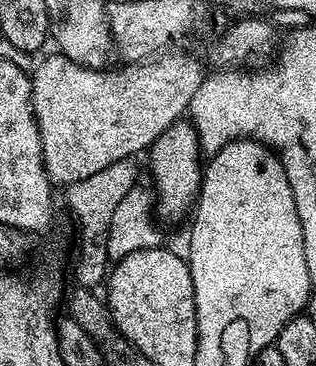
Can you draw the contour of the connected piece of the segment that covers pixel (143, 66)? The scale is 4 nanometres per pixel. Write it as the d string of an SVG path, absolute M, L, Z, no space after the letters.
M53 52L50 58L45 58L38 64L37 71L32 71L31 74L33 84L31 88L31 100L33 101L33 115L37 121L37 128L39 130L43 164L45 165L45 171L47 172L50 183L56 184L61 188L66 188L71 184L75 184L76 181L84 180L97 172L102 172L103 168L107 168L108 165L114 164L116 161L139 155L140 150L141 153L148 151L153 141L158 138L168 126L178 122L182 115L188 111L195 92L199 92L199 84L203 80L203 73L201 74L200 64L197 63L191 55L173 53L174 52L165 52L160 56L154 57L152 60L146 60L136 64L125 64L120 67L122 70L109 70L110 68L107 68L101 71L92 66L80 66L60 52Z

